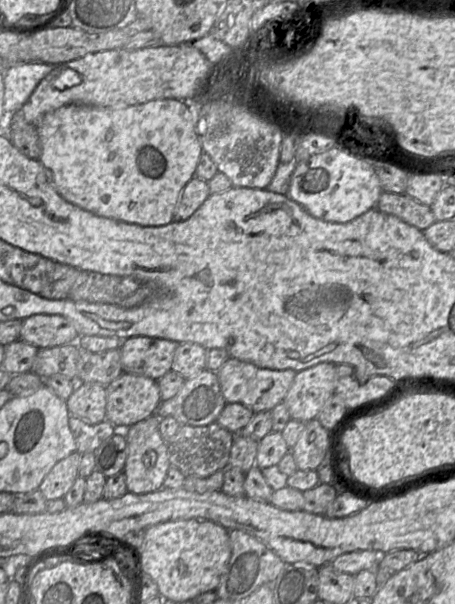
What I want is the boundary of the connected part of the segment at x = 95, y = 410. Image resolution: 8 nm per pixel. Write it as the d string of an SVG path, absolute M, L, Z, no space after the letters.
M77 383L66 401L71 416L90 425L106 420L106 386L97 383Z

